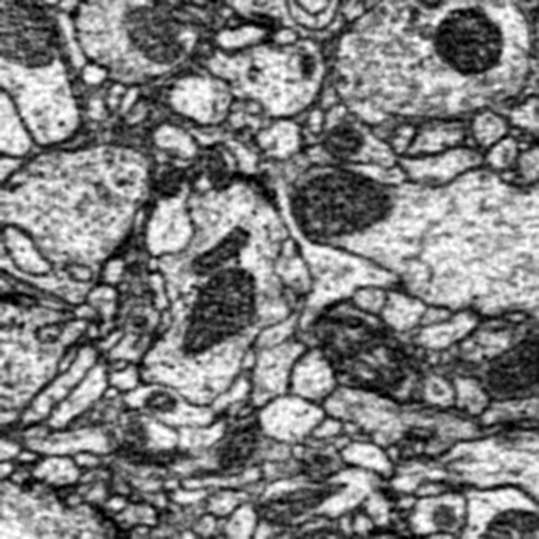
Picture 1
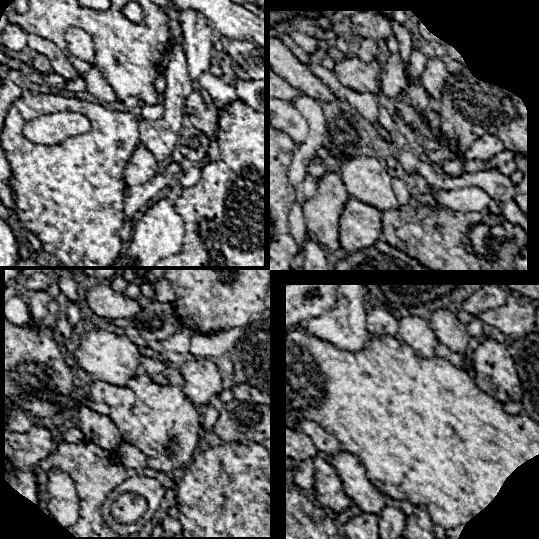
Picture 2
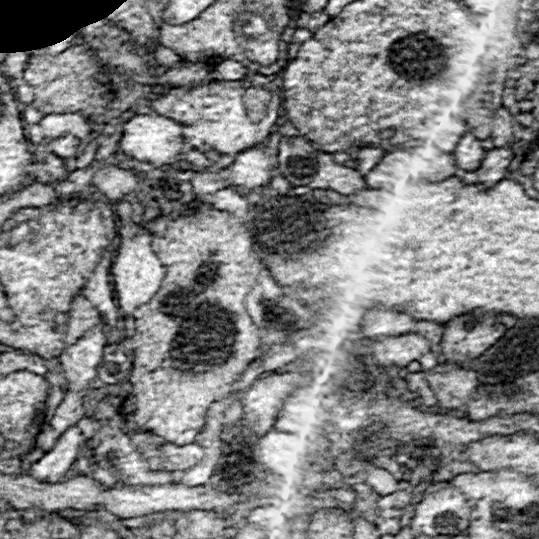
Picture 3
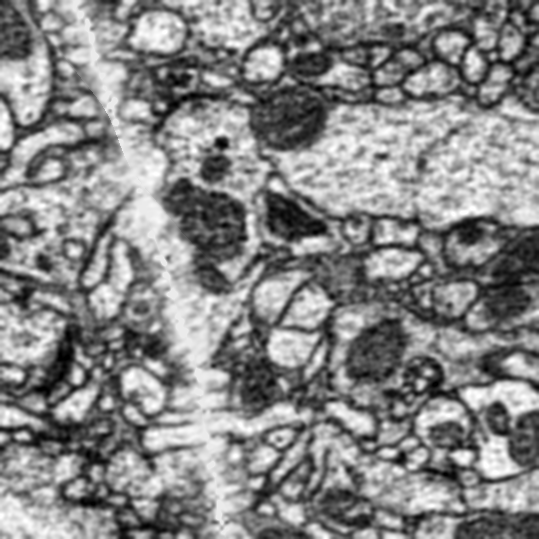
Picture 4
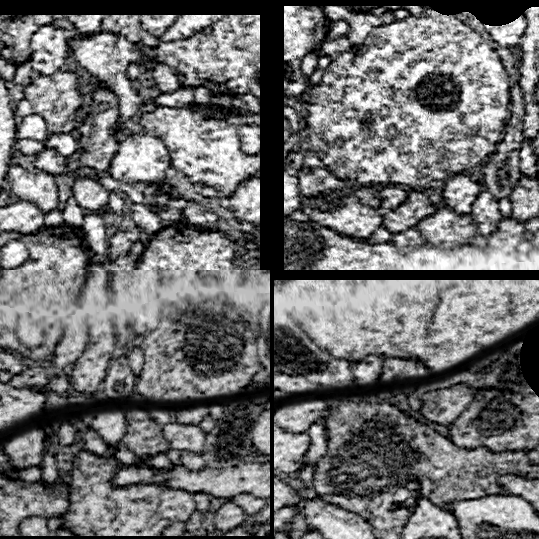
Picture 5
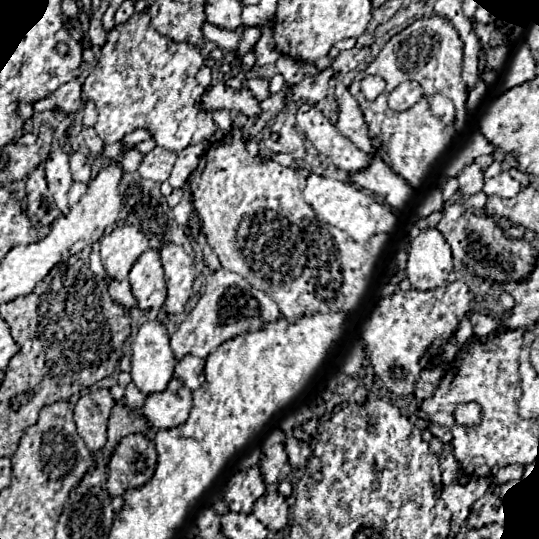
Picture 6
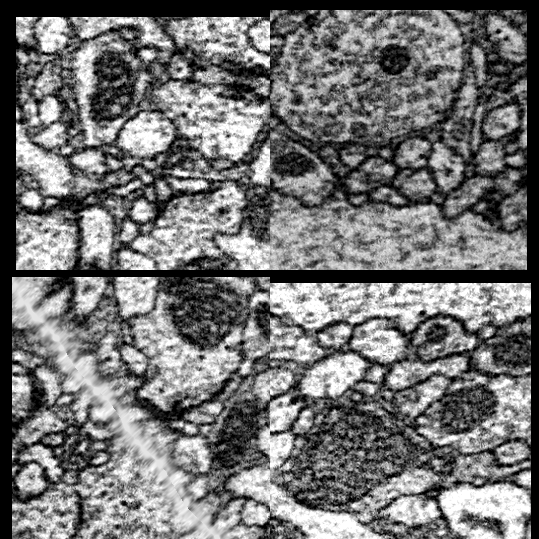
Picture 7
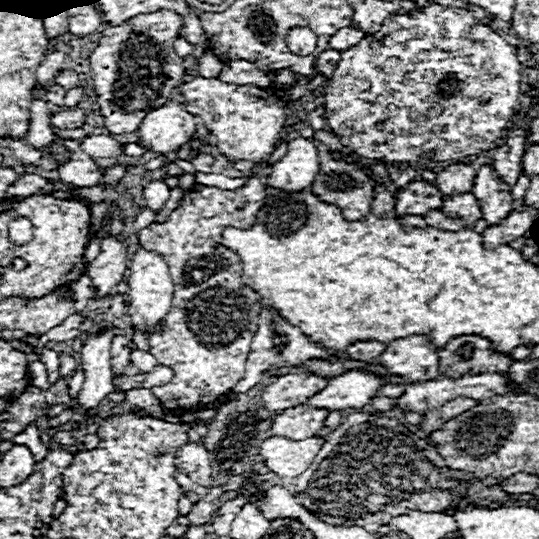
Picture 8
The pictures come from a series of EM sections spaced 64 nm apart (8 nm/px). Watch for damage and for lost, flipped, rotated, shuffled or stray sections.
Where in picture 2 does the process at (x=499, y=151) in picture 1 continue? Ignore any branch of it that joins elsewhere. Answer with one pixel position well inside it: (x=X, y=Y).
(x=392, y=522)

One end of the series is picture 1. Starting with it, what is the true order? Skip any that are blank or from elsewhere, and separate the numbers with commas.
1, 2, 3, 4, 5, 6, 7, 8

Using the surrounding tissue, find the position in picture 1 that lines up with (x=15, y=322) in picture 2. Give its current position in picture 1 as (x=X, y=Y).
(x=105, y=63)

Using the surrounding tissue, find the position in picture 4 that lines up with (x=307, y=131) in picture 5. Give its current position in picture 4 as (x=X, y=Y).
(x=295, y=0)

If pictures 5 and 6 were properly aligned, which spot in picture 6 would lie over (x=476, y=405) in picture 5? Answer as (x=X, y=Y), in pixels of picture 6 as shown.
(x=75, y=441)

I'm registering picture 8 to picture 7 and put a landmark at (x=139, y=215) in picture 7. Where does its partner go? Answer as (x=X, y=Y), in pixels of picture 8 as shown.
(x=155, y=207)

